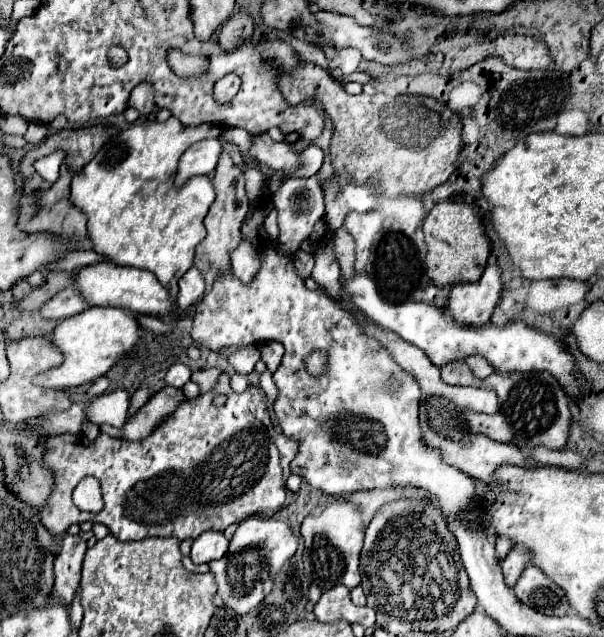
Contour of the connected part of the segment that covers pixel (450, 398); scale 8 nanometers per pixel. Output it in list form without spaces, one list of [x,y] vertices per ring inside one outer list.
[[[360,319],[362,329],[378,339],[396,359],[396,363],[408,371],[420,385],[422,389],[422,399],[420,399],[420,427],[422,427],[422,437],[430,447],[438,447],[444,455],[444,459],[450,465],[456,465],[458,469],[462,469],[464,473],[468,473],[472,479],[478,479],[482,483],[486,483],[490,489],[496,489],[496,469],[502,465],[520,465],[520,467],[532,467],[528,463],[528,459],[522,455],[520,447],[512,445],[512,443],[498,443],[482,433],[472,433],[468,431],[466,425],[466,417],[464,411],[472,411],[472,413],[496,413],[498,411],[498,397],[492,389],[484,389],[484,387],[454,387],[454,385],[446,385],[440,379],[440,367],[432,365],[430,359],[424,355],[424,351],[420,351],[418,347],[412,347],[410,343],[404,343],[402,339],[396,339],[396,335],[392,335],[390,331],[384,331],[378,325],[370,325],[364,319]]]

